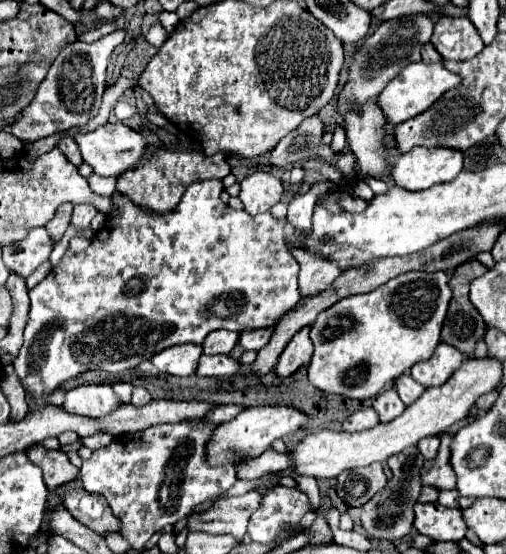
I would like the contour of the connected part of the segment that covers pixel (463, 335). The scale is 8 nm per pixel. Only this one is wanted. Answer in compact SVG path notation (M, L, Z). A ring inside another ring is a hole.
M469 260L455 268L451 276L453 298L449 304L449 314L443 322L441 340L449 346L455 346L465 356L471 356L475 344L485 336L485 322L469 300L469 284L485 272L487 266L477 260Z

